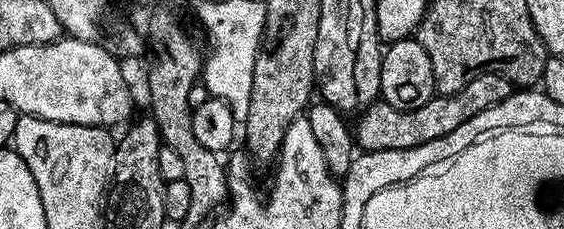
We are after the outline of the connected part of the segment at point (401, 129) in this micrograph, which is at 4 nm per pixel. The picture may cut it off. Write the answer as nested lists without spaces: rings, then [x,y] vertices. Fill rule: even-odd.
[[[485,72],[468,86],[456,90],[456,94],[439,96],[435,94],[424,106],[416,106],[416,110],[396,110],[396,106],[388,106],[386,101],[379,98],[357,113],[358,125],[353,125],[352,131],[357,147],[363,153],[375,154],[384,150],[409,150],[412,146],[424,146],[424,142],[436,142],[445,136],[454,135],[455,130],[464,126],[476,114],[487,112],[492,106],[504,102],[516,91],[504,74]]]

